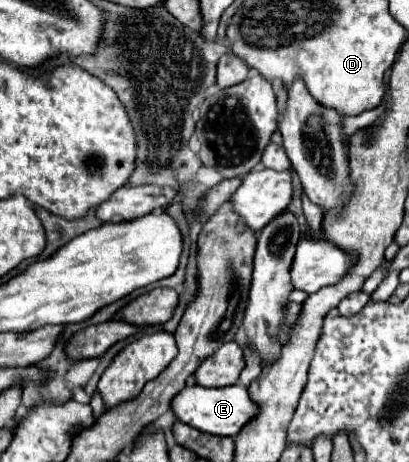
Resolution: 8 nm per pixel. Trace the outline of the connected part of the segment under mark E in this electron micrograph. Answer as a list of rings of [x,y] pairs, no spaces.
[[[235,384],[235,386],[227,386],[227,388],[203,388],[203,386],[187,386],[183,388],[171,402],[171,408],[175,412],[175,416],[201,430],[207,434],[215,434],[215,436],[235,436],[239,434],[239,430],[249,422],[249,418],[259,414],[259,406],[249,398],[247,388]]]

